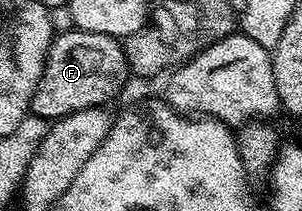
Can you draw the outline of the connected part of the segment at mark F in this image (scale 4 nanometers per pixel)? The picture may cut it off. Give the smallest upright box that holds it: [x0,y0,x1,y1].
[31,29,131,121]

